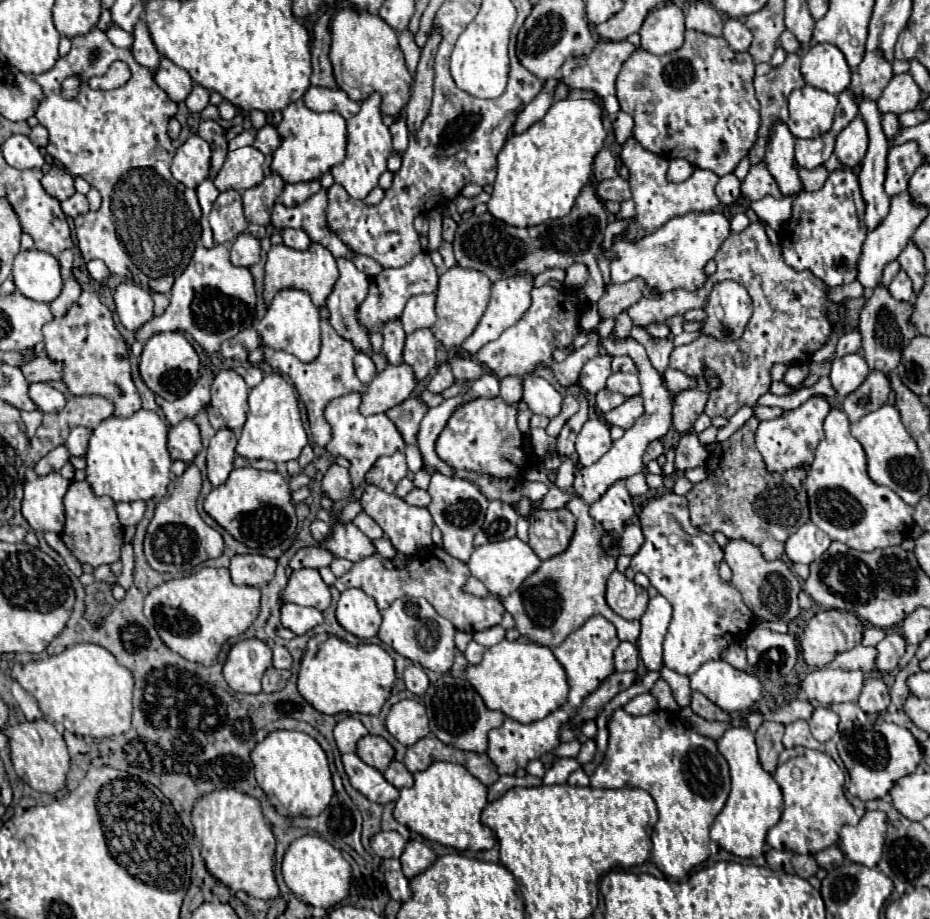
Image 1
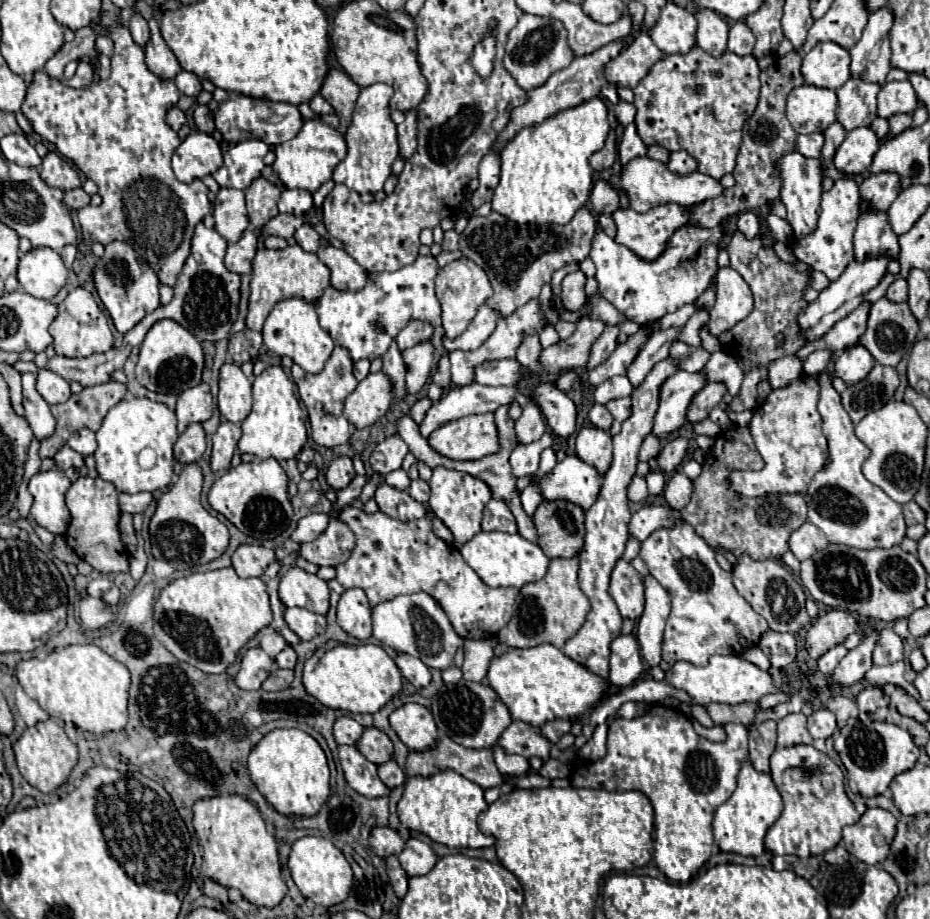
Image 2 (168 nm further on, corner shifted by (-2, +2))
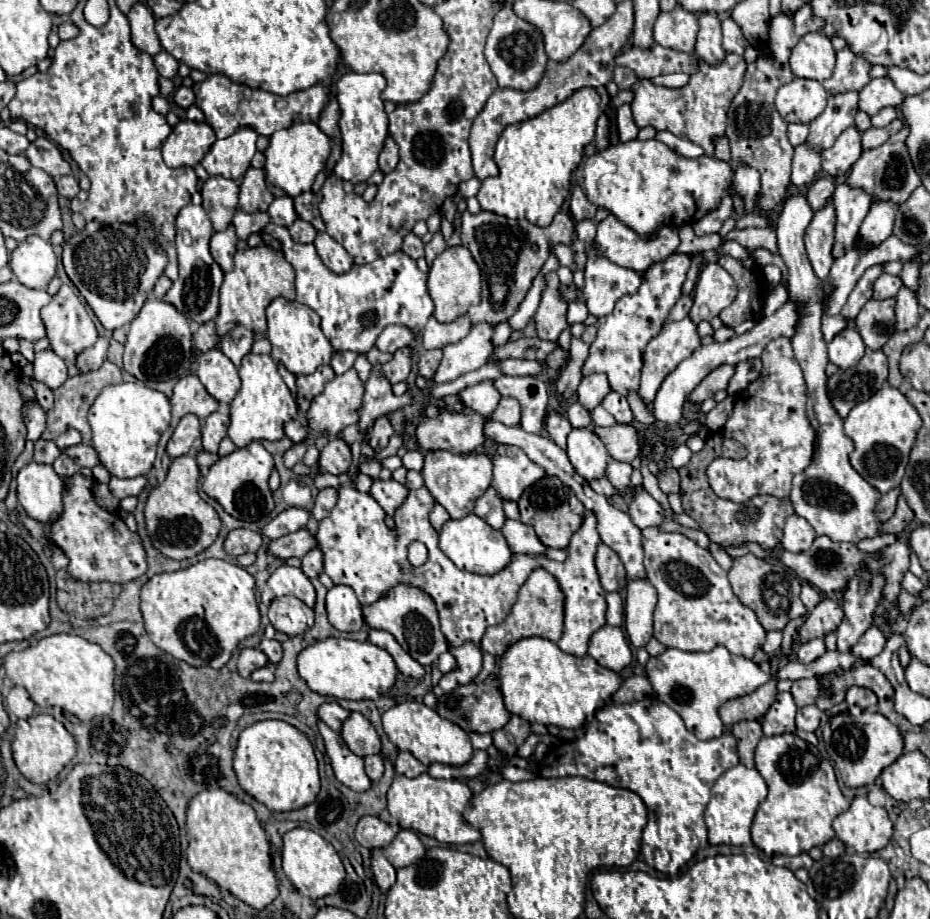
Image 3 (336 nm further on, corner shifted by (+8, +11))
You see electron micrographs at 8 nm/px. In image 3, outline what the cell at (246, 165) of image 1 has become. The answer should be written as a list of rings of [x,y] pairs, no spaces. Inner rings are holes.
[[[237,129],[237,133],[217,139],[201,165],[209,175],[219,175],[225,179],[241,179],[251,165],[257,151],[257,133],[253,129]]]

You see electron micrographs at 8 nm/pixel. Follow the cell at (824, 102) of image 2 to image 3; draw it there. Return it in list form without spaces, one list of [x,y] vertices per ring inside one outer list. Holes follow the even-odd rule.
[[[793,79],[777,93],[775,107],[787,123],[811,123],[823,113],[827,103],[827,91],[819,81]]]

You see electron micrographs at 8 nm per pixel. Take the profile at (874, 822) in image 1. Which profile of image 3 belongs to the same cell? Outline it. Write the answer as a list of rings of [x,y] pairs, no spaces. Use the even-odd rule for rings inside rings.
[[[855,797],[851,807],[835,817],[833,829],[837,837],[857,853],[875,853],[883,849],[893,835],[887,811],[873,807],[867,797]]]

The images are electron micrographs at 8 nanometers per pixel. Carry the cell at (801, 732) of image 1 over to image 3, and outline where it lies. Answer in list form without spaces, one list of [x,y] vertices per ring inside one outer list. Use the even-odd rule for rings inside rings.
[[[789,691],[777,693],[775,703],[767,711],[767,715],[761,721],[765,735],[783,735],[783,733],[795,733],[795,713],[797,705]]]

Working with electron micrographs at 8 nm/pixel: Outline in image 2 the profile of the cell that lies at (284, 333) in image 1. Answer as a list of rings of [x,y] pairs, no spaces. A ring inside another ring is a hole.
[[[287,298],[275,304],[275,308],[271,310],[263,326],[263,342],[271,352],[279,356],[289,356],[295,364],[299,364],[305,372],[311,372],[311,374],[317,374],[323,370],[325,360],[335,348],[335,344],[331,342],[331,336],[319,326],[315,304],[303,298]]]

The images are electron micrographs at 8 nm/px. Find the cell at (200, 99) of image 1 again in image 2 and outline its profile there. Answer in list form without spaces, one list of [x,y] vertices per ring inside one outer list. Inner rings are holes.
[[[181,72],[181,74],[177,74],[177,76],[175,76],[175,84],[177,84],[179,92],[185,94],[185,96],[197,98],[197,96],[201,94],[201,82],[199,82],[199,78],[197,78],[195,74],[191,74],[191,72]]]

